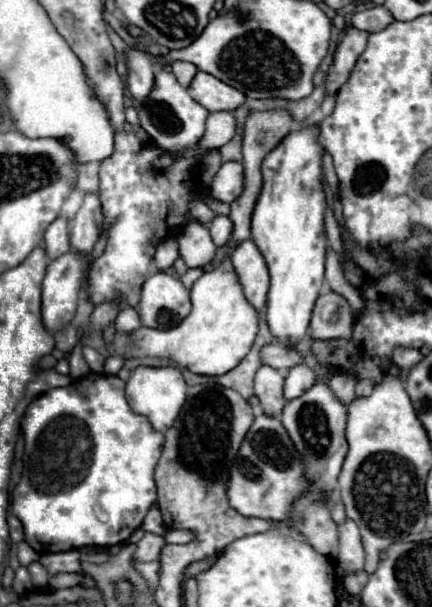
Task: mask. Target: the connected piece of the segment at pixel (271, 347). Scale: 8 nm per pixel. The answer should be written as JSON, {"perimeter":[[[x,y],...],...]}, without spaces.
{"perimeter":[[[273,342],[261,350],[261,360],[267,362],[269,366],[275,366],[277,370],[281,370],[281,368],[297,366],[301,362],[301,356],[295,348],[283,346],[281,342]]]}

